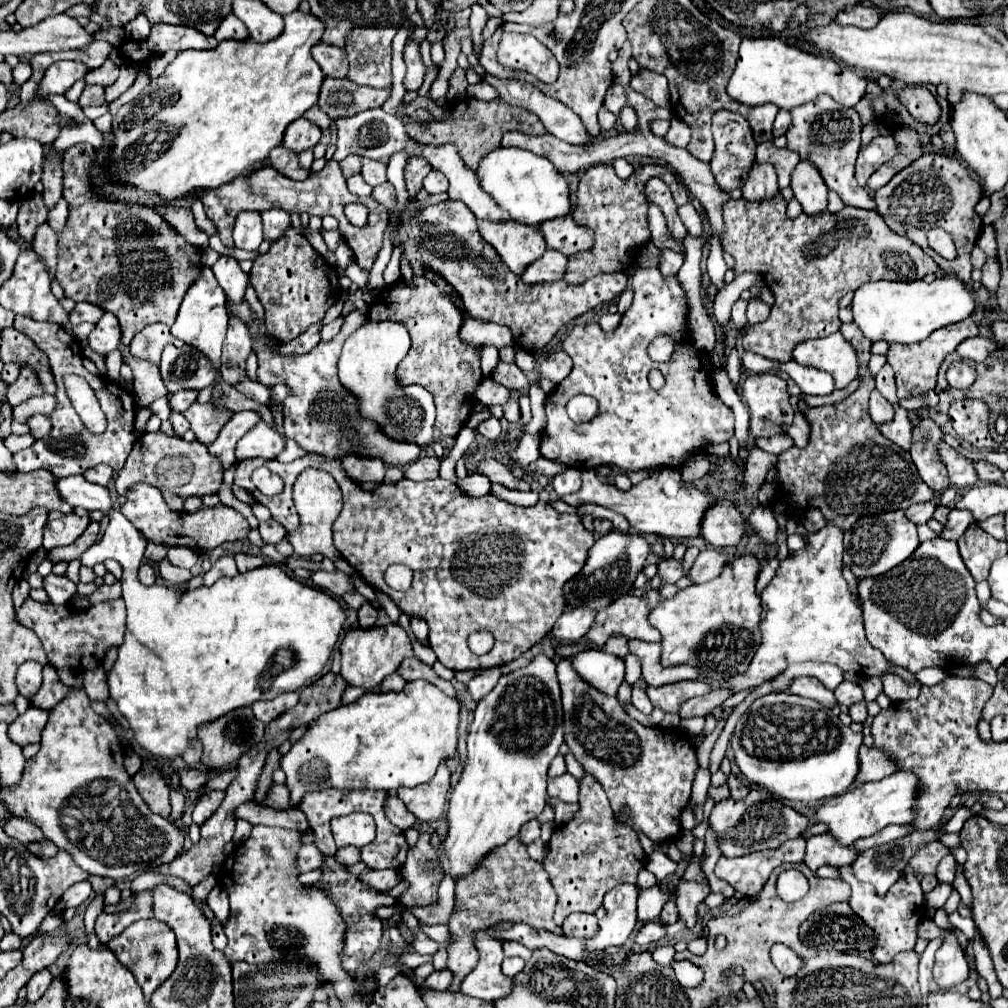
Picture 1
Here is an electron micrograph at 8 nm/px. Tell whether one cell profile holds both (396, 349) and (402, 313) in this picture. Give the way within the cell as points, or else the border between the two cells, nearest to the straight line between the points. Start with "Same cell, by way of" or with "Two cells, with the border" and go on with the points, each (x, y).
Two cells, with the border (379, 321), (394, 321), (401, 323), (401, 325), (407, 328), (411, 346), (407, 356), (399, 363), (396, 374), (400, 384), (404, 386), (416, 384)

